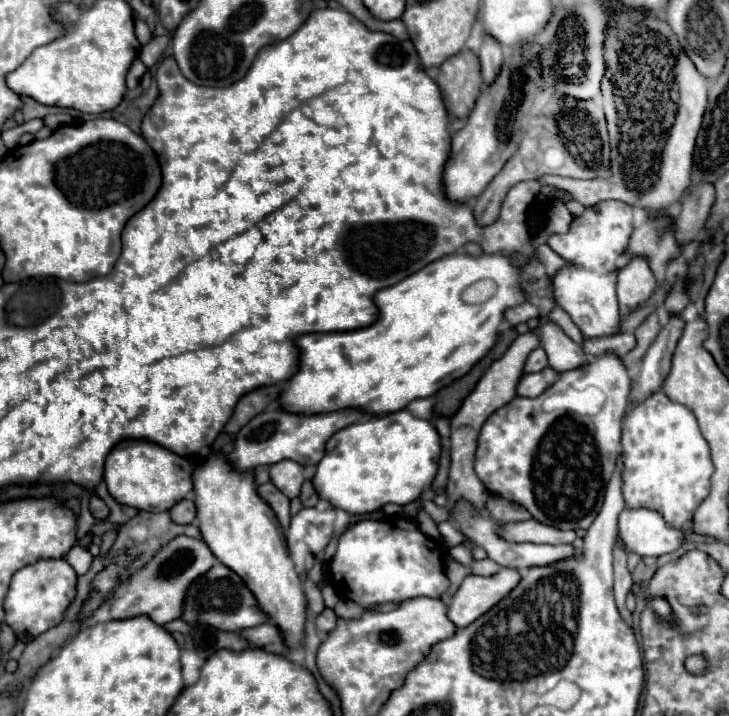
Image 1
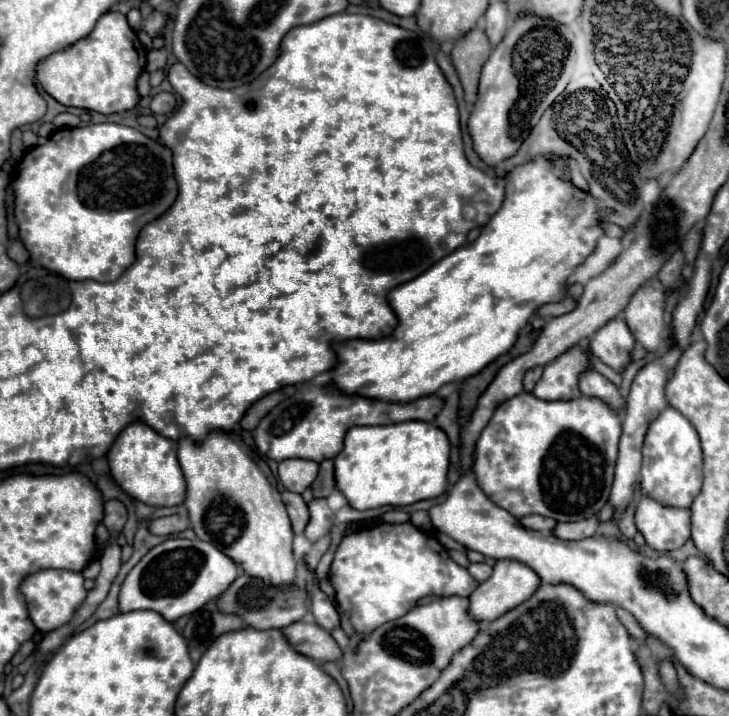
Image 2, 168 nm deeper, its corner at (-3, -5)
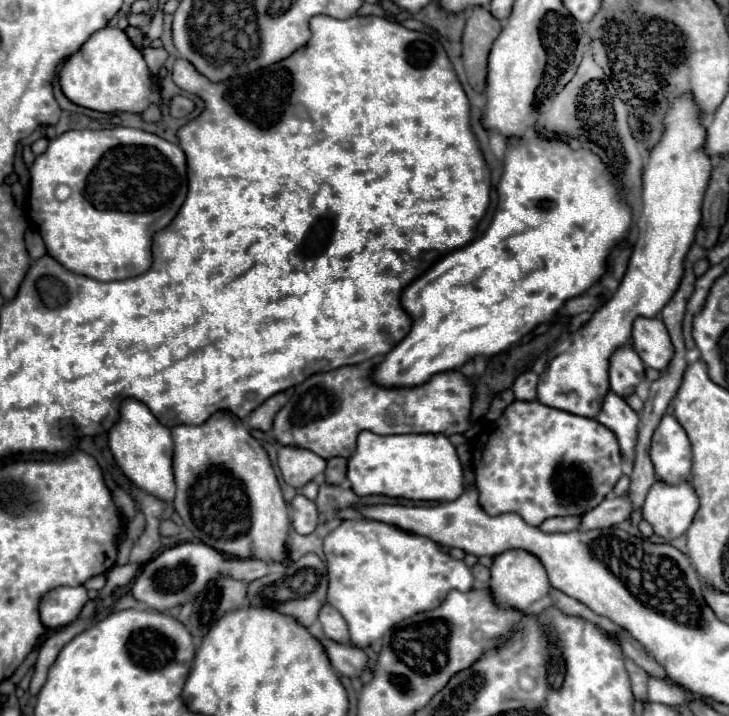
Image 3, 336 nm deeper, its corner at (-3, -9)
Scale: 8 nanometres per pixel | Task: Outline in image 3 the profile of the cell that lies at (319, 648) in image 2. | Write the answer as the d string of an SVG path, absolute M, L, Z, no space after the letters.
M323 638L323 646L329 654L331 666L339 672L345 674L349 678L359 678L361 672L367 668L369 658L361 648L355 646L343 646L343 644L335 644L333 640L325 640Z

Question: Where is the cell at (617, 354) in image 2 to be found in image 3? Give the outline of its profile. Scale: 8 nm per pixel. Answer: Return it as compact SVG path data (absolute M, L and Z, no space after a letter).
M619 348L611 358L609 376L611 376L611 390L617 396L627 398L645 378L645 366L633 348Z

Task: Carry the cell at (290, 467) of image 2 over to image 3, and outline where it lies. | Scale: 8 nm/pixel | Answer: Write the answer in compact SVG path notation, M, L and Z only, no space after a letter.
M299 446L279 448L279 468L287 484L293 488L303 488L309 480L317 478L325 470L325 458Z

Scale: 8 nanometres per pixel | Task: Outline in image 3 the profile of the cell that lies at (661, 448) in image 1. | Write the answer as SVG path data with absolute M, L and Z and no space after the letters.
M665 414L657 426L651 444L651 460L659 480L679 484L679 480L691 478L691 444L675 416Z

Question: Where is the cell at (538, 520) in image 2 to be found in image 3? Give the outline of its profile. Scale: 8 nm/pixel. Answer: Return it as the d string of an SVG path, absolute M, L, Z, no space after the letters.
M565 516L565 518L549 518L539 528L543 532L571 532L581 526L581 516Z

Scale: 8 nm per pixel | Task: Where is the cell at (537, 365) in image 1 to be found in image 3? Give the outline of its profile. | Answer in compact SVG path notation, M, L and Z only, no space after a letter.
M533 370L523 372L515 384L513 384L513 394L517 400L535 400L537 398L537 374Z

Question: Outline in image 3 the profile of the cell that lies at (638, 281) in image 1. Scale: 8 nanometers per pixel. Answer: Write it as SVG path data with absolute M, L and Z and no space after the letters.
M637 318L633 324L633 348L645 366L665 372L675 354L669 332L661 318Z

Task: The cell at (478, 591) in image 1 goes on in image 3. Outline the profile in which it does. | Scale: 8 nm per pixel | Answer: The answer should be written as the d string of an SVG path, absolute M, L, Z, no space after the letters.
M507 550L499 556L495 556L495 562L491 566L491 580L489 580L489 588L495 596L495 602L499 606L505 608L517 608L517 610L527 610L533 602L537 602L539 598L543 598L545 594L549 594L551 584L547 580L547 572L541 564L541 560L527 552L527 550Z

